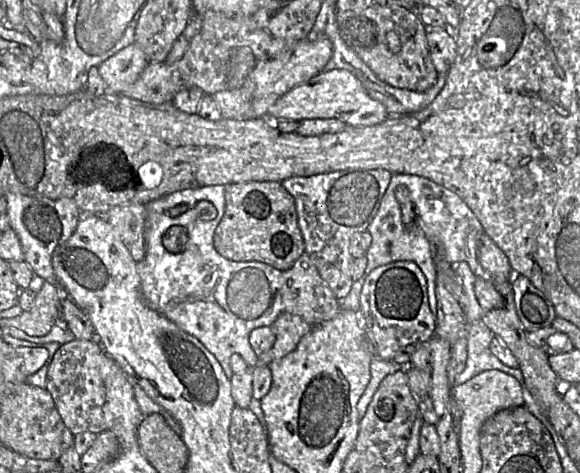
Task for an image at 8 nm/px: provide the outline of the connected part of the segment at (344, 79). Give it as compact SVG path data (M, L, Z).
M334 69L323 71L281 96L268 110L271 121L281 119L299 122L304 119L339 119L348 126L374 126L388 118L382 103L372 99L361 82L350 71Z

